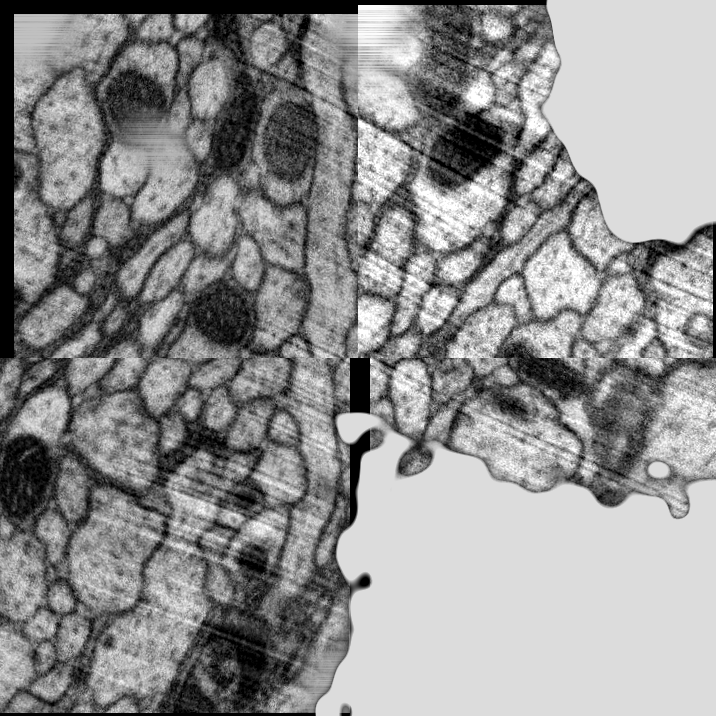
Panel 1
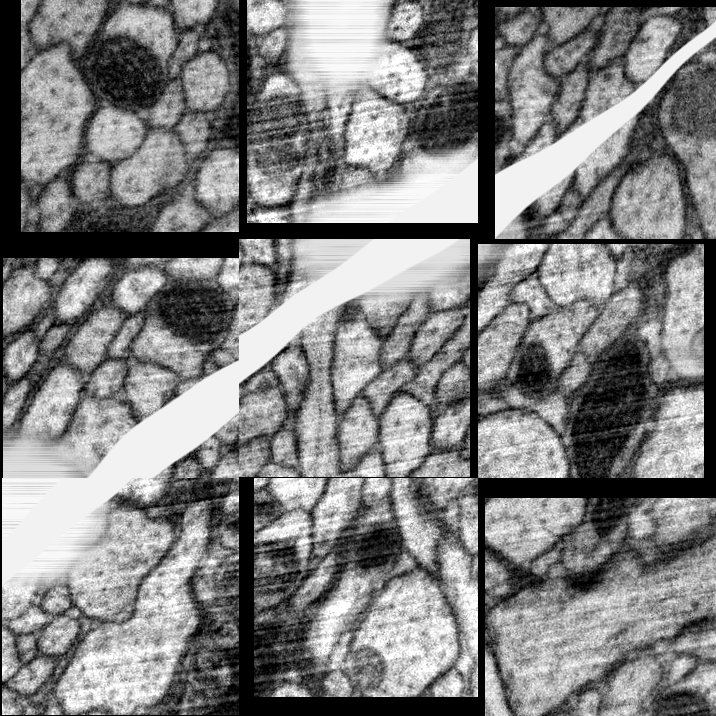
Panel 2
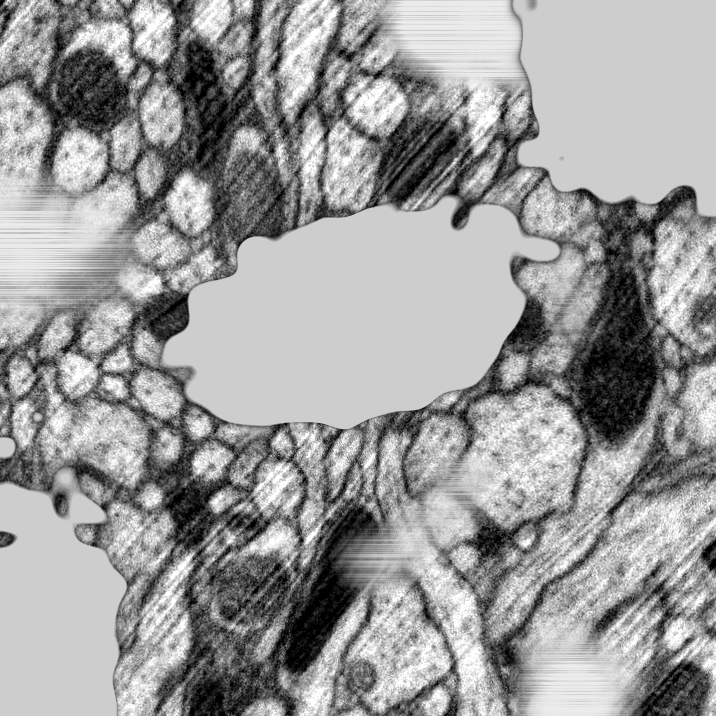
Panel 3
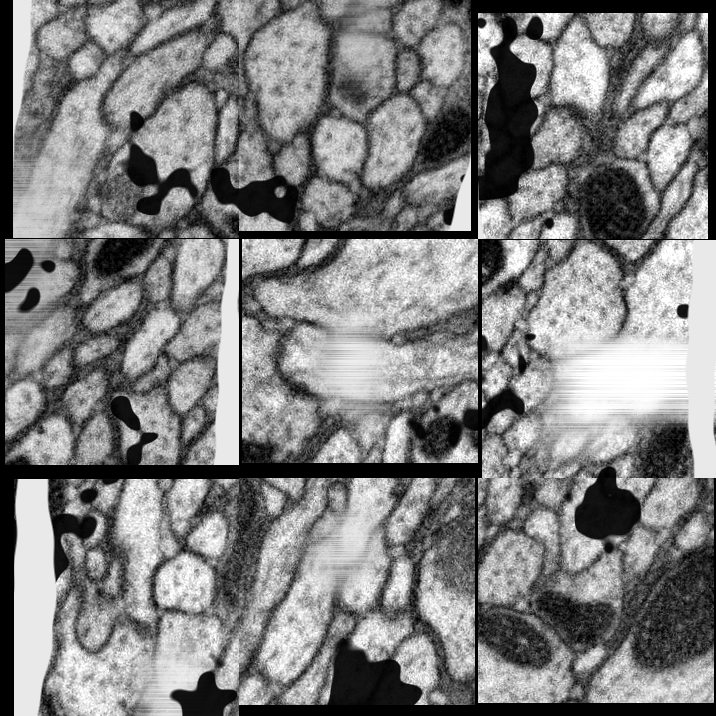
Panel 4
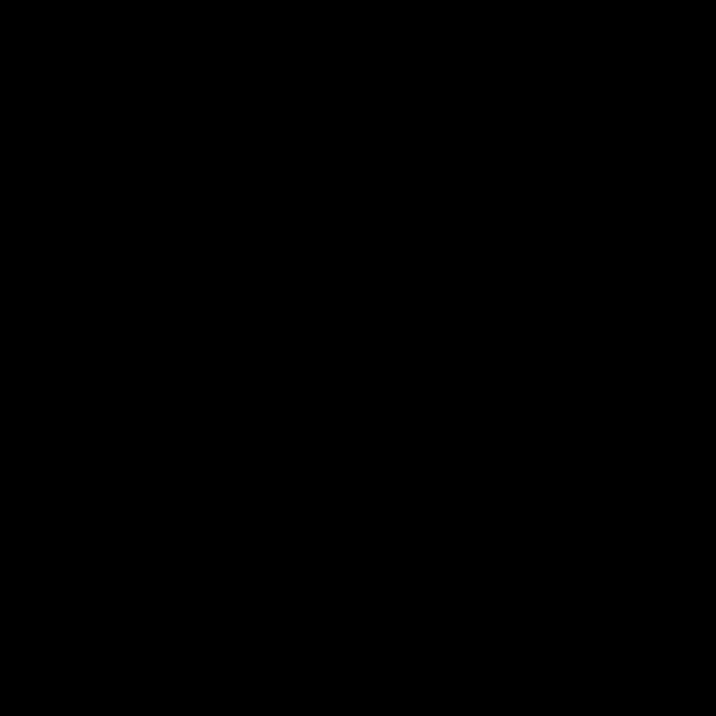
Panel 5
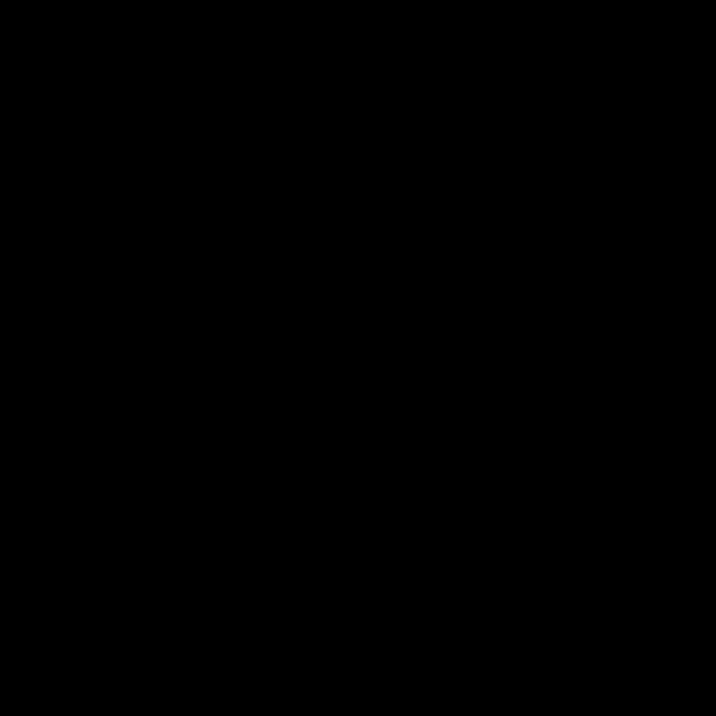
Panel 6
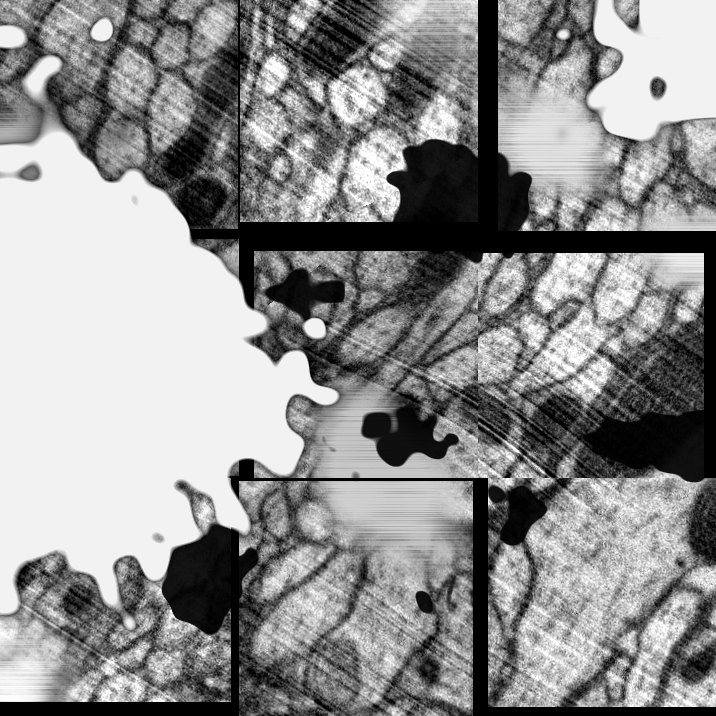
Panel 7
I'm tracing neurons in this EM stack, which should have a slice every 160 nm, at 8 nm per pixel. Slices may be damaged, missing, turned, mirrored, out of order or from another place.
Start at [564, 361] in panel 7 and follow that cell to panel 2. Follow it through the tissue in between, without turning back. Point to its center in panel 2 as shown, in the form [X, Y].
[577, 266]

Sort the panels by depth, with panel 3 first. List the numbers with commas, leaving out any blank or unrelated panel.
3, 2, 1, 4, 7

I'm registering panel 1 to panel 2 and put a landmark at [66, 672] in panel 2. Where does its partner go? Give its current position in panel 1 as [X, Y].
[80, 677]

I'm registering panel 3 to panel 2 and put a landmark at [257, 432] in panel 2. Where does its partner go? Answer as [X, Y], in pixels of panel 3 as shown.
[270, 432]

